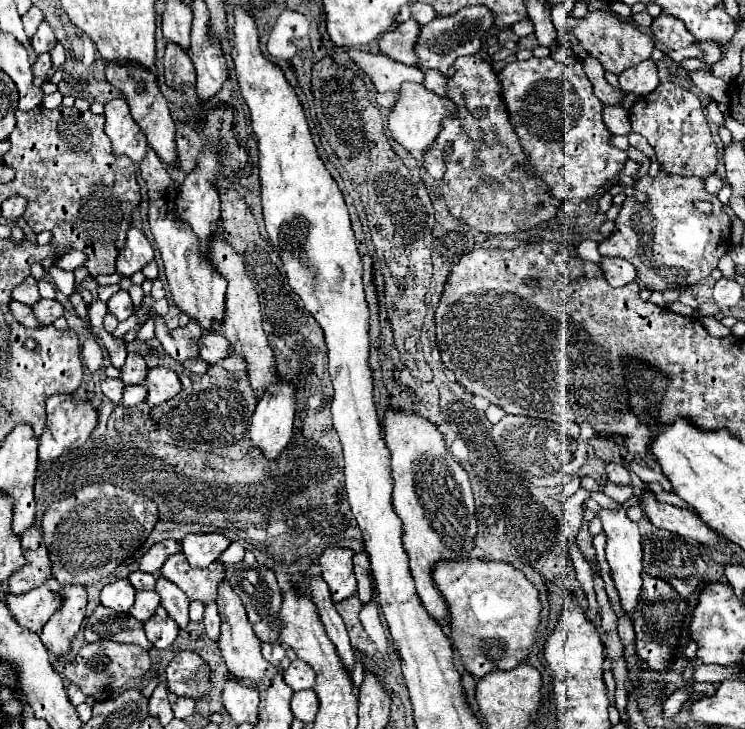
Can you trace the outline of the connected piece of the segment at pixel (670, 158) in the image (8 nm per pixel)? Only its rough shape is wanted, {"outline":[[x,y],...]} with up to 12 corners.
{"outline":[[660,83],[630,109],[660,171],[708,177],[718,147],[700,99]]}

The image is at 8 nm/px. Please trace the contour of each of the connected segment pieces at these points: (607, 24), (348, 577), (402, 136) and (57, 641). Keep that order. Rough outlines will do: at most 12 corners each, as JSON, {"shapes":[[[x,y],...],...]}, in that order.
{"shapes":[[[610,11],[570,17],[580,45],[616,75],[654,39]],[[326,549],[320,573],[332,601],[356,595],[350,549]],[[404,83],[388,117],[392,137],[422,155],[456,105]],[[60,585],[60,609],[42,643],[66,655],[88,605],[82,585]]]}

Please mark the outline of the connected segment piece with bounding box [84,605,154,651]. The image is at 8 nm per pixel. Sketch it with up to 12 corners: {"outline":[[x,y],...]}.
{"outline":[[98,605],[86,641],[118,641],[154,649],[144,623]]}

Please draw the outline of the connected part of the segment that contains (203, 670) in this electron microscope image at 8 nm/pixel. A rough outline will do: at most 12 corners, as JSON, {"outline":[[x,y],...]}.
{"outline":[[182,651],[166,667],[176,697],[210,693],[210,665]]}

